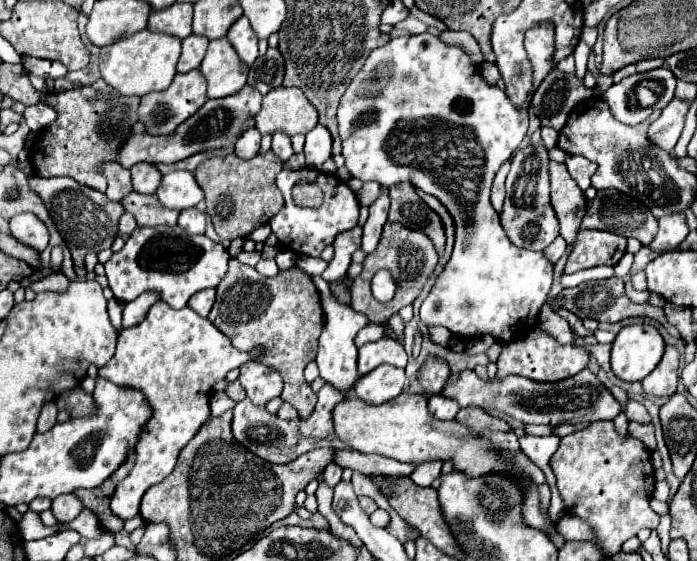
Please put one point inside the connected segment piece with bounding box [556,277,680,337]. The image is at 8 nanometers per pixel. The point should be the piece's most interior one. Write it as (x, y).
(605, 300)

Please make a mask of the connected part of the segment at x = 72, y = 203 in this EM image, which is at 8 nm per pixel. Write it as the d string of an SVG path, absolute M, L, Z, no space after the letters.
M38 175L30 177L30 187L42 197L42 201L46 203L60 235L64 237L72 259L74 259L74 271L80 279L86 277L86 269L84 269L84 257L88 253L98 253L102 249L108 249L114 241L114 237L118 235L118 219L122 215L122 203L110 201L104 193L84 187L80 183L76 183L74 179L66 179L66 177L56 177L56 179L42 179Z

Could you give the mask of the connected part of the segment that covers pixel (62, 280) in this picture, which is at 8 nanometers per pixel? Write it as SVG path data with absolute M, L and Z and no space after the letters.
M54 273L48 275L44 279L38 279L30 285L34 289L34 293L42 293L42 291L56 291L56 293L64 293L68 289L68 279L62 273Z

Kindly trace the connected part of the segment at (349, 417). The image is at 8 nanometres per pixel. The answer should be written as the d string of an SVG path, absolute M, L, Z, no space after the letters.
M402 391L398 397L382 405L370 405L358 397L344 399L334 407L334 427L336 427L338 439L360 453L376 453L376 455L392 457L400 463L412 463L412 465L420 465L426 461L452 461L454 471L460 471L470 479L490 475L490 473L516 479L522 489L524 525L538 529L542 533L556 529L550 515L540 509L538 485L522 469L518 469L510 459L504 459L500 455L500 449L492 445L490 439L476 435L470 427L458 421L440 421L434 415L430 415L428 397L424 393Z

